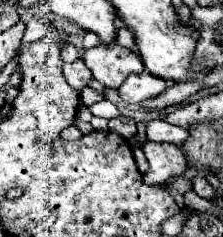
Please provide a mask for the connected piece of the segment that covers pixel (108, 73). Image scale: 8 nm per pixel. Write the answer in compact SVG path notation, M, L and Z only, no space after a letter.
M117 42L109 46L99 44L87 50L81 58L95 80L99 80L105 88L119 88L129 74L141 74L145 70L141 58Z

